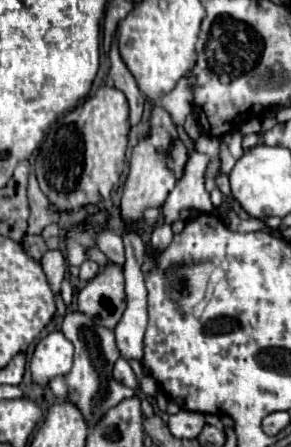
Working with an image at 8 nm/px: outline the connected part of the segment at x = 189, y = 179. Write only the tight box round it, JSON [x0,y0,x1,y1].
[164,129,214,223]

